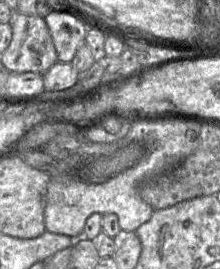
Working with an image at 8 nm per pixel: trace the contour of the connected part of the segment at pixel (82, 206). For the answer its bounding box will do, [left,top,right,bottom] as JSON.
[44,115,201,240]

